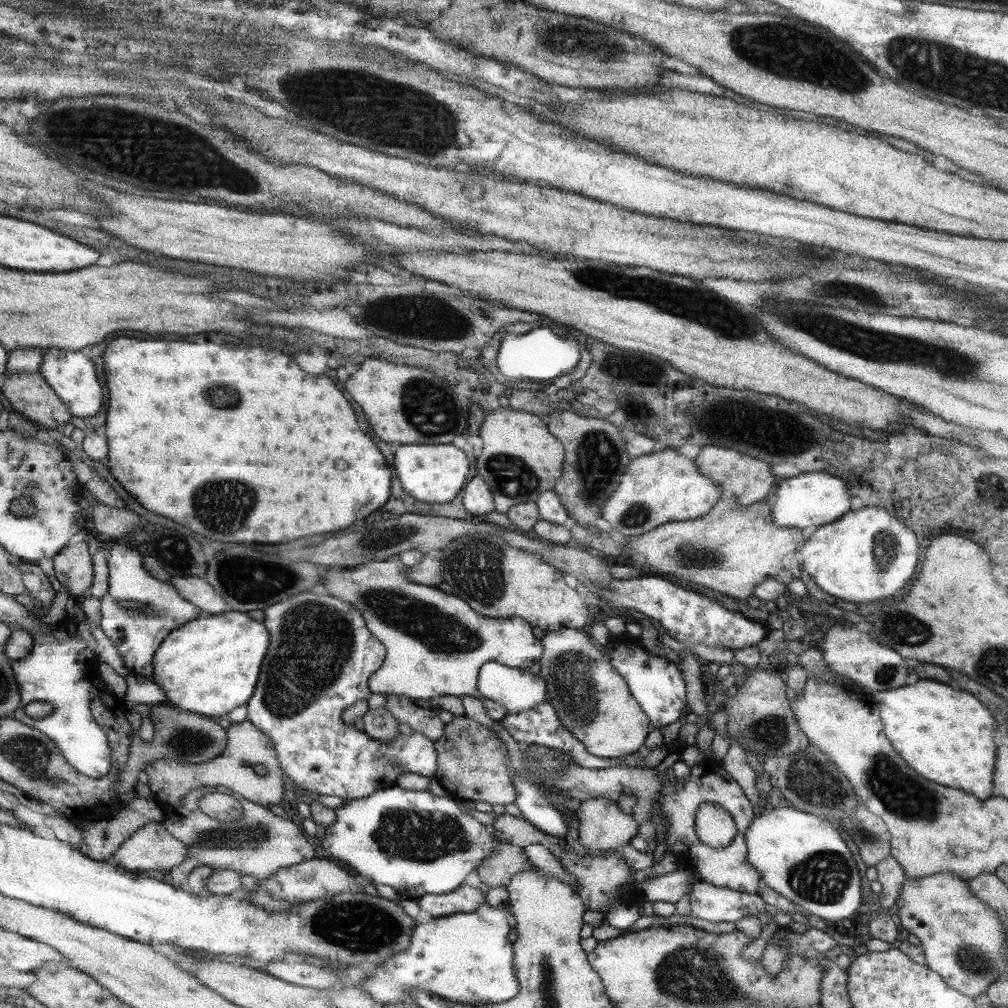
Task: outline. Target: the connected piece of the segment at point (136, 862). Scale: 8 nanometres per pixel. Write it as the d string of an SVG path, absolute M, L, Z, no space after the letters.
M148 822L116 853L121 866L130 871L168 871L184 862L188 848L172 836L161 822Z

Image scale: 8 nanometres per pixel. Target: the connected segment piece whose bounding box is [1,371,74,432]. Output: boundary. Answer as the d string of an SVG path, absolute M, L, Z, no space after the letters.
M42 372L12 373L1 390L19 413L42 425L44 432L62 430L68 423L73 423L71 409Z

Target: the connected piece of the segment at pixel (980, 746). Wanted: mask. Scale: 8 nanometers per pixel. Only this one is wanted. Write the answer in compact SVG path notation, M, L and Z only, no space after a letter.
M920 680L912 686L870 695L879 704L887 736L892 736L896 752L920 772L926 780L960 788L980 800L992 797L992 774L996 762L996 744L992 740L992 714L972 694L952 690L946 684Z

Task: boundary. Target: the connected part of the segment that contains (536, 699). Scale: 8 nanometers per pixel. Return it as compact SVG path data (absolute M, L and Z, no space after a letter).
M494 661L480 668L479 690L490 700L504 704L507 714L518 714L548 699L543 678L528 675L527 669L510 668Z

